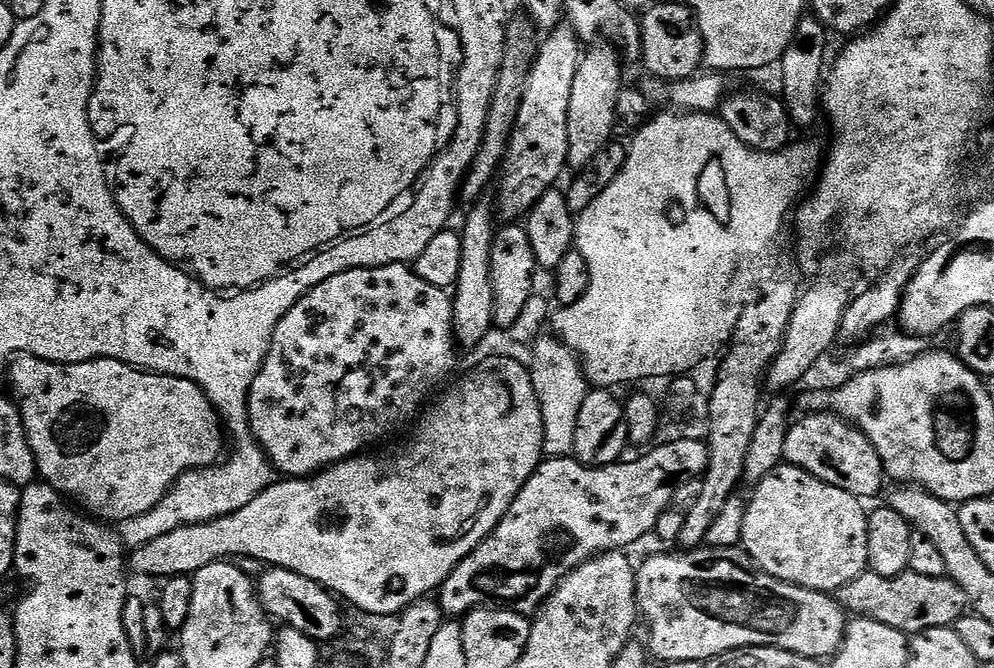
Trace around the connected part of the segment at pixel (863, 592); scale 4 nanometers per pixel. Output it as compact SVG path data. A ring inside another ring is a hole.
M869 570L840 588L836 599L853 617L882 622L882 626L890 626L909 637L917 636L922 630L953 627L958 618L966 615L964 592L953 580L947 576L926 578L911 570L894 578L882 578L882 574Z

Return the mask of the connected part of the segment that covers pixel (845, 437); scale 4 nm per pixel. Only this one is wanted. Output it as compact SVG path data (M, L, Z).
M813 412L801 417L797 424L795 421L789 427L786 434L784 460L787 463L806 470L830 486L838 486L838 490L846 490L846 494L864 502L883 490L886 481L884 463L862 429L855 428L833 412Z

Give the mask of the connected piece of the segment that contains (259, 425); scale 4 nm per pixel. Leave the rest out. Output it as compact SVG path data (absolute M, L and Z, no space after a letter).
M407 263L387 264L377 268L351 268L342 274L334 274L334 278L326 278L326 282L311 288L285 314L282 322L278 322L272 349L268 352L266 362L260 367L258 378L254 378L254 386L248 395L248 423L252 425L252 435L272 461L277 473L284 472L280 474L288 478L314 476L325 468L361 455L371 444L386 439L395 428L408 423L411 425L425 407L424 399L435 390L436 384L442 383L455 370L456 352L458 353L458 345L452 326L452 296L443 288L435 288L430 286L430 282L422 282L422 278L418 278L418 274Z

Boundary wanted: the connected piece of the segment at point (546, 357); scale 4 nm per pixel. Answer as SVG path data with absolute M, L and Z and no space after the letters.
M554 336L541 337L534 345L532 358L528 361L535 396L539 400L543 418L543 450L549 459L565 459L574 451L577 438L578 416L582 402L590 391L587 377L579 357Z

